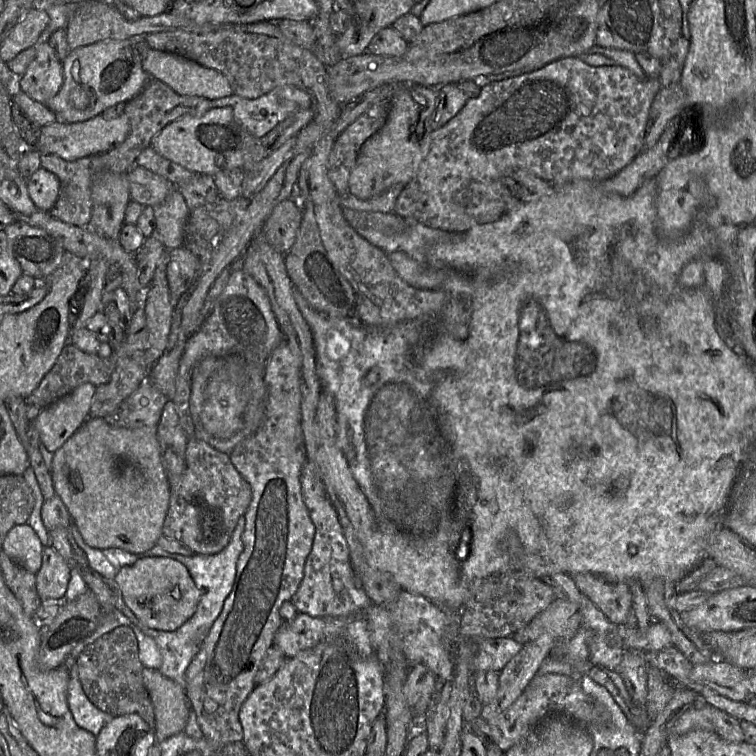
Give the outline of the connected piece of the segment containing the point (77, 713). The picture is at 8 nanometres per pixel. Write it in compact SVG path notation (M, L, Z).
M69 664L70 681L67 701L75 723L82 729L99 734L101 729L114 719L114 716L101 711L90 702L78 677L76 664Z

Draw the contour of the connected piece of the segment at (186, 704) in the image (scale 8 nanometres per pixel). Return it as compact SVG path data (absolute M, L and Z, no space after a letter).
M143 668L143 683L149 692L155 713L155 740L160 744L184 731L191 705L183 686L157 669Z

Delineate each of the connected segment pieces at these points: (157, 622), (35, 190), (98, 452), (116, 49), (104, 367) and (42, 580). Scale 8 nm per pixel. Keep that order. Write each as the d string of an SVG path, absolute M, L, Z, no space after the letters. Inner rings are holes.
M142 559L120 568L114 581L126 606L143 625L154 630L177 630L194 615L198 606L197 583L190 571L175 559Z
M42 166L27 180L30 198L39 210L47 211L59 196L60 182L55 174Z
M88 418L63 446L53 453L50 473L55 494L58 495L65 504L72 521L76 524L84 541L89 546L97 549L119 548L130 553L142 554L155 547L158 540L162 537L163 523L169 507L169 483L158 448L157 426L154 430L136 430L112 426L108 424L104 418ZM124 462L129 465L129 468L120 468L120 466L123 466Z
M107 40L69 50L61 64L63 84L59 92L53 97L53 104L56 105L56 109L50 110L54 112L57 121L67 123L89 120L101 115L105 109L117 103L126 103L143 89L149 79L142 67L138 46L133 40Z
M67 343L51 370L43 377L38 387L28 396L24 397L27 405L36 405L42 409L71 393L84 383L91 383L96 387L107 383L115 367L115 352L108 358L99 354L88 354L78 347Z
M44 546L42 564L35 574L36 590L42 601L64 599L71 569L70 564L52 546Z

